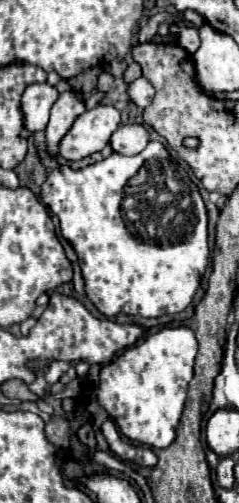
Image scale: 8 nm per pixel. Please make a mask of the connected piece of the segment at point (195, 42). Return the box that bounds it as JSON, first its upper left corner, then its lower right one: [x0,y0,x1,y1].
[170,23,200,53]

